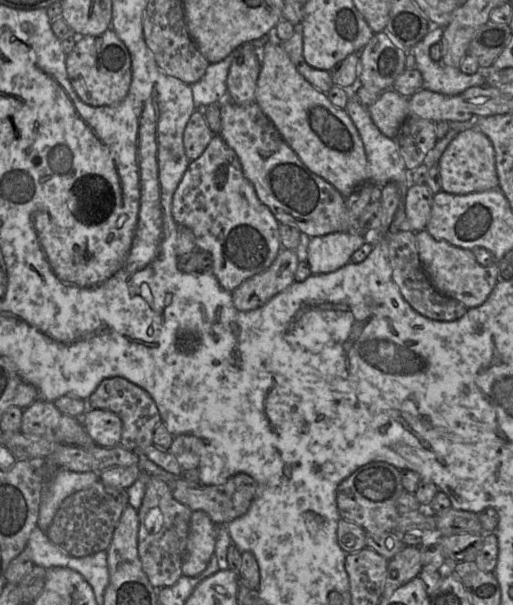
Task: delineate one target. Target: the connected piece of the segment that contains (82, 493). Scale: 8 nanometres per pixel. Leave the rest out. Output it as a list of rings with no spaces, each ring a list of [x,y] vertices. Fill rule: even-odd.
[[[99,480],[65,498],[45,533],[52,543],[73,557],[106,551],[119,519],[129,505],[128,498],[126,489],[105,485]]]

